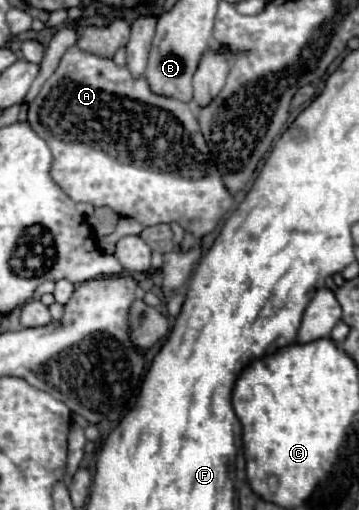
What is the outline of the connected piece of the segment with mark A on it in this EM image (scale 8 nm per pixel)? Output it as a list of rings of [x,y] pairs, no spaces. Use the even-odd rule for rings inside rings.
[[[75,45],[69,47],[55,73],[29,105],[27,123],[49,145],[53,153],[49,175],[73,201],[111,207],[117,215],[137,219],[141,225],[177,221],[197,239],[211,233],[233,205],[233,195],[227,191],[215,163],[209,163],[209,147],[193,107],[151,93],[145,77],[133,79],[127,67],[117,67],[111,59],[83,53]]]

